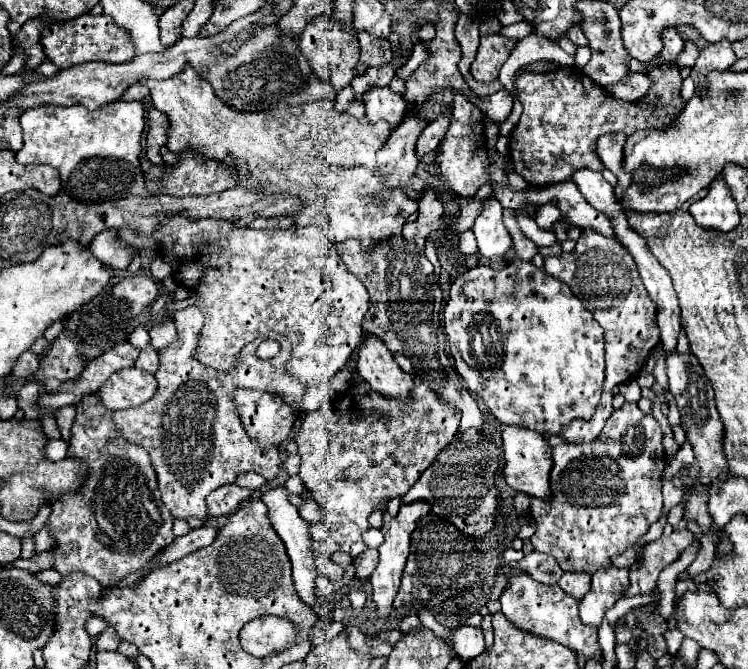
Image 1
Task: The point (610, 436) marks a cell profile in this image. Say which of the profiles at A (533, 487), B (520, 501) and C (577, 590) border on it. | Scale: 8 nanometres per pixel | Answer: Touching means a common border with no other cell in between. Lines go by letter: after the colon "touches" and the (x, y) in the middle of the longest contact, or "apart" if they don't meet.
A: touches (548, 479)
B: touches (530, 506)
C: touches (578, 571)

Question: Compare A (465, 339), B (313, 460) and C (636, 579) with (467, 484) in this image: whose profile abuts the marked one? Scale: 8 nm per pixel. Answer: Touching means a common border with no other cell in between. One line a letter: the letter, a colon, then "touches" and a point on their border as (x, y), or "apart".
A: touches (493, 415)
B: touches (430, 465)
C: apart

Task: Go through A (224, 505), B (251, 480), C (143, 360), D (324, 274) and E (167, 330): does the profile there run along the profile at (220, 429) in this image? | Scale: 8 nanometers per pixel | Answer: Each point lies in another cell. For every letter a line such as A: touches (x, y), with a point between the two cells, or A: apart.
A: touches (213, 491)
B: touches (250, 471)
C: touches (158, 362)
D: touches (198, 344)
E: touches (176, 334)

